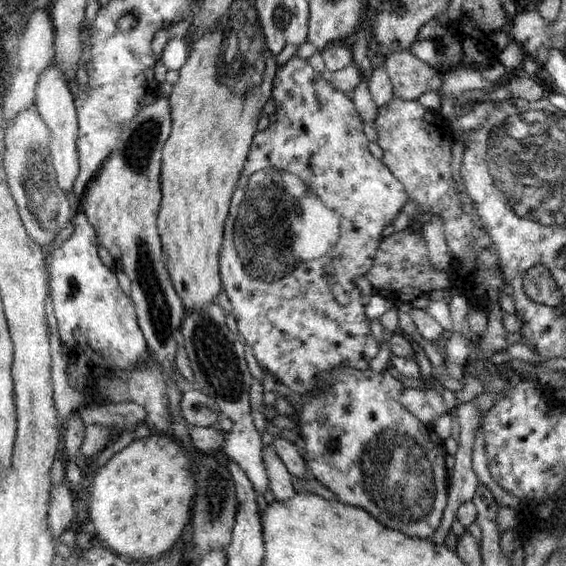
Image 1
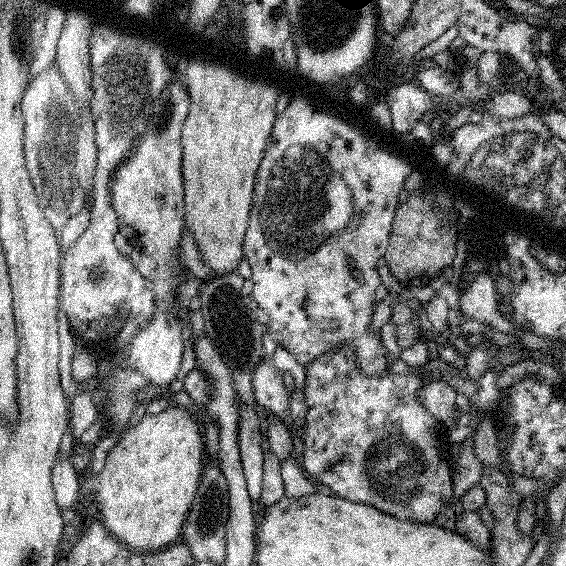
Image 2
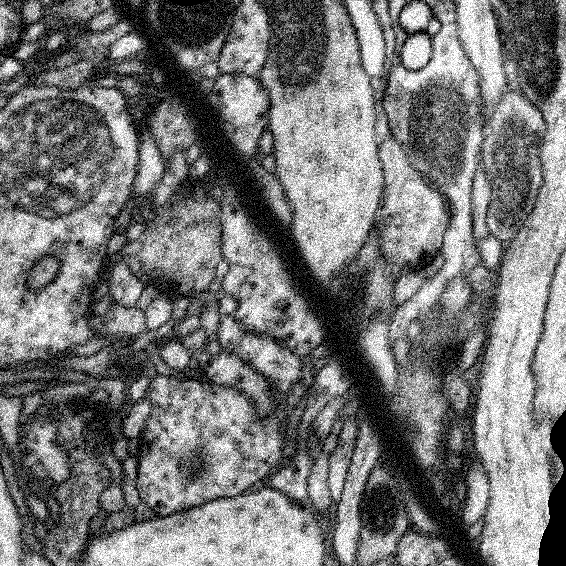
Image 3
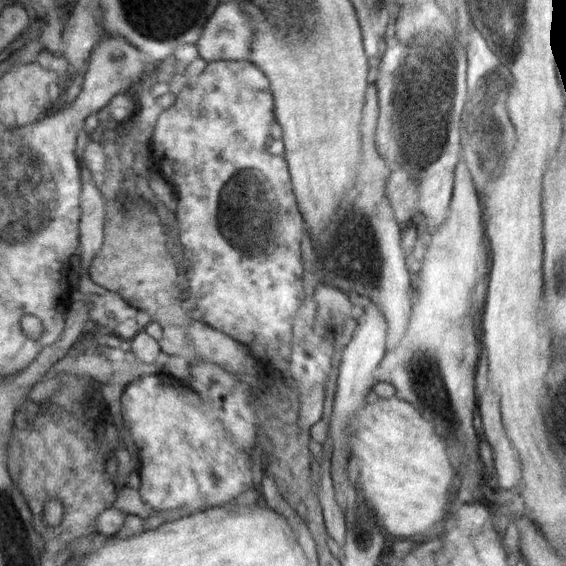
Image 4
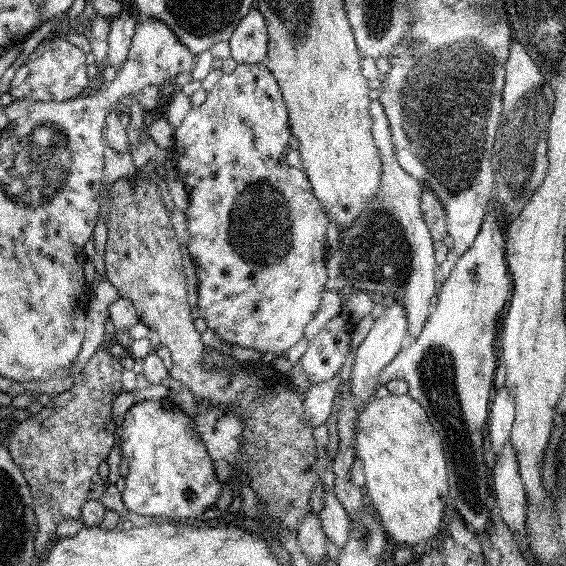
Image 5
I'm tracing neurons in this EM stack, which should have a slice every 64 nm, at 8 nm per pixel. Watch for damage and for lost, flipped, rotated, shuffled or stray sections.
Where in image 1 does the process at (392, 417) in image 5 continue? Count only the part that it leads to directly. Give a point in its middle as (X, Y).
(141, 498)

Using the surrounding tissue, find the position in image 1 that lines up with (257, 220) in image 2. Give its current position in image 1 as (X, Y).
(232, 232)

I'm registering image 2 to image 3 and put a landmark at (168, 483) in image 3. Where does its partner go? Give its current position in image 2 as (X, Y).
(420, 485)

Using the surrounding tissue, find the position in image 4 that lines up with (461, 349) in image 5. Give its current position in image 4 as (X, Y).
(445, 340)

